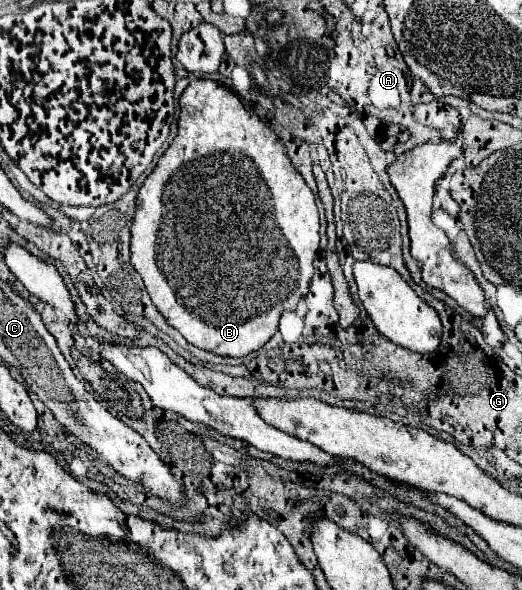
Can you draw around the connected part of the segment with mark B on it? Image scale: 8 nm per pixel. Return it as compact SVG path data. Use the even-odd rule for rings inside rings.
M195 79L193 83L189 83L189 87L183 91L181 99L179 99L179 131L177 131L177 137L173 139L173 143L167 147L167 151L163 153L163 157L159 159L159 163L155 165L153 173L143 181L139 193L137 193L137 207L135 207L135 215L133 215L133 225L131 225L131 263L135 267L135 271L143 277L143 283L145 283L145 289L147 293L151 295L151 301L153 305L157 307L157 311L165 317L165 321L177 329L191 345L199 347L199 349L205 349L205 351L213 351L217 355L227 355L227 357L245 357L257 349L261 349L277 331L277 325L279 325L279 319L281 319L281 313L283 311L295 311L297 303L301 297L307 295L307 287L309 287L309 281L313 277L313 259L317 257L317 249L319 249L319 213L317 213L317 207L315 207L315 197L311 193L311 189L307 187L307 183L303 181L301 173L293 167L287 151L285 151L285 145L283 141L275 135L275 131L265 125L259 117L255 117L253 113L247 113L245 111L245 105L243 101L239 99L239 95L235 91L231 91L229 87L225 87L223 83L217 83L213 79ZM229 179L233 181L231 189L227 189L227 183ZM165 187L183 187L183 203L177 205L177 195L175 197L167 197L165 195ZM277 229L281 233L281 239L285 239L285 247L277 247ZM179 235L189 235L193 237L195 245L197 247L203 247L201 241L213 241L213 245L209 247L207 253L203 255L193 255L193 257L185 257L183 253L183 241L179 239Z

